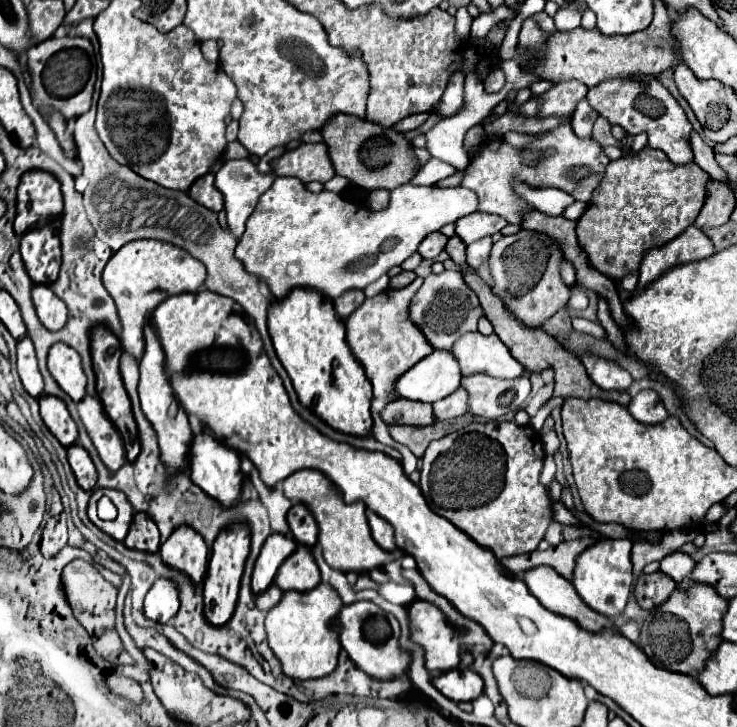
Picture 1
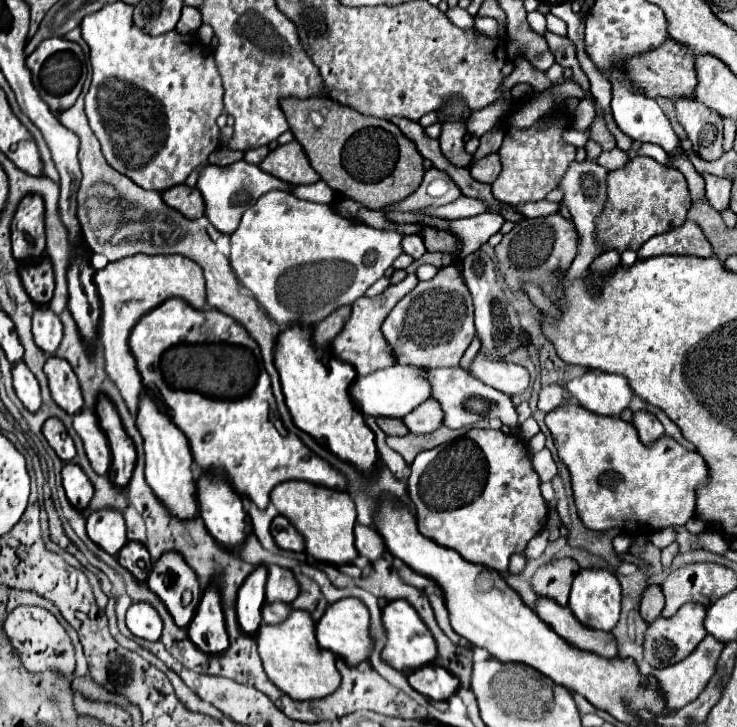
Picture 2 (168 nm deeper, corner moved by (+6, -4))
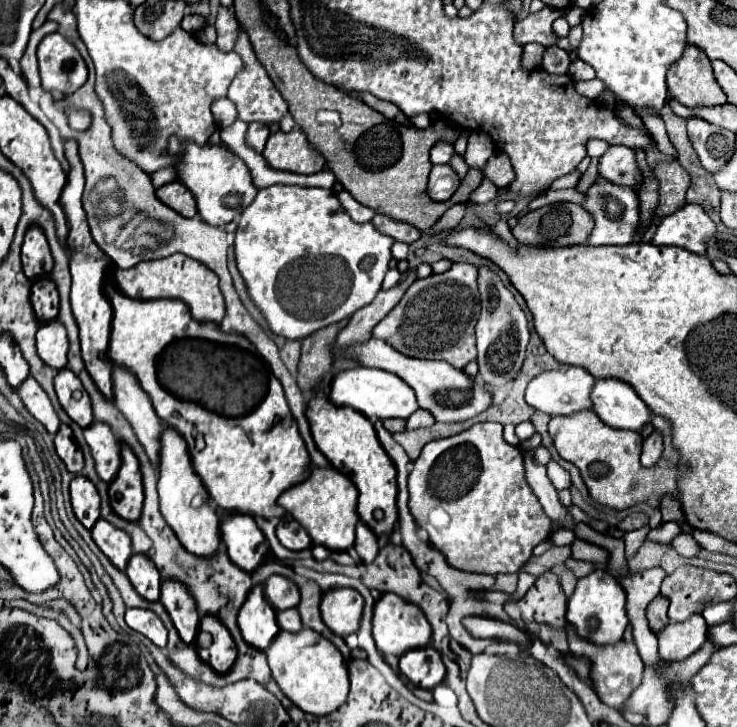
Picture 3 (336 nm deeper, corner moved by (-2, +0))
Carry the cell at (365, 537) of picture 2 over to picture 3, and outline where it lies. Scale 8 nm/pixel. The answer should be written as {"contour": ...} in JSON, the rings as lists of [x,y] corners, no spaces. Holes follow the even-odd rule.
{"contour":[[[360,520],[358,526],[356,526],[356,544],[354,544],[358,556],[362,558],[364,564],[370,564],[378,552],[380,552],[380,546],[378,546],[378,536]]]}

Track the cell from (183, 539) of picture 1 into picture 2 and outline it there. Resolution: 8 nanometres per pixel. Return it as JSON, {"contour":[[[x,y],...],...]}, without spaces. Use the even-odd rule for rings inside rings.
{"contour":[[[166,552],[154,562],[148,588],[164,602],[176,626],[186,628],[196,612],[202,590],[194,570],[176,552]]]}

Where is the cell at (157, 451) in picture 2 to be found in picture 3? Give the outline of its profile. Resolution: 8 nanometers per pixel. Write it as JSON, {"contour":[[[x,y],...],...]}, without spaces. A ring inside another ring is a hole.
{"contour":[[[164,424],[160,434],[160,464],[158,464],[158,494],[160,494],[160,512],[170,524],[170,528],[180,538],[182,546],[196,556],[212,556],[220,546],[220,518],[210,508],[210,496],[192,468],[188,456],[188,446],[184,438]]]}

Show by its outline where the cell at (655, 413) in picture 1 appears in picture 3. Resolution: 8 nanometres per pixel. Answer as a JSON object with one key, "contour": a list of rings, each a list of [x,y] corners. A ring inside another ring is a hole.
{"contour":[[[654,430],[646,440],[644,440],[644,448],[642,448],[642,466],[652,466],[662,454],[662,434],[658,430]]]}

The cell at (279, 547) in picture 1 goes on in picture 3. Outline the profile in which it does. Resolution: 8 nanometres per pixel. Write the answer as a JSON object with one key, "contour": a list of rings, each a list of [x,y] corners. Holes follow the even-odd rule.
{"contour":[[[254,586],[246,602],[242,604],[238,612],[238,626],[242,630],[244,640],[258,650],[266,650],[272,638],[280,632],[276,612],[268,604],[268,600],[264,600],[262,586]]]}

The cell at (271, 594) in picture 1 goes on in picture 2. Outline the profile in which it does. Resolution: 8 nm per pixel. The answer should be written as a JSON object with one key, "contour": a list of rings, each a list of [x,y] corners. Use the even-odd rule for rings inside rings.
{"contour":[[[264,604],[262,608],[262,624],[280,624],[282,620],[286,620],[286,616],[290,614],[292,606],[290,604]]]}

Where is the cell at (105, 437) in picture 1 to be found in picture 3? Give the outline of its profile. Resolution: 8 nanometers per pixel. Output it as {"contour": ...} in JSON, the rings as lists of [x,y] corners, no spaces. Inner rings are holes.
{"contour":[[[92,422],[92,426],[84,428],[84,438],[92,450],[92,458],[96,462],[96,472],[104,482],[110,482],[120,464],[120,442],[116,440],[112,428],[108,428],[108,424],[102,422]]]}

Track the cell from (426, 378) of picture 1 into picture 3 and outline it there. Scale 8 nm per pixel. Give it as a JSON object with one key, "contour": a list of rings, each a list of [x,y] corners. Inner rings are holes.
{"contour":[[[350,368],[350,370],[334,370],[332,376],[332,390],[330,390],[330,400],[336,406],[350,406],[358,412],[362,412],[366,418],[408,418],[412,412],[418,410],[416,394],[414,390],[400,380],[400,376],[378,370],[378,368]]]}

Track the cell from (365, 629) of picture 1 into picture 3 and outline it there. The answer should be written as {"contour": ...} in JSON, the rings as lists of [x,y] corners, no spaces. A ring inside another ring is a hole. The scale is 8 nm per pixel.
{"contour":[[[338,588],[322,596],[320,612],[324,624],[340,638],[358,632],[362,620],[364,598],[352,588]]]}

